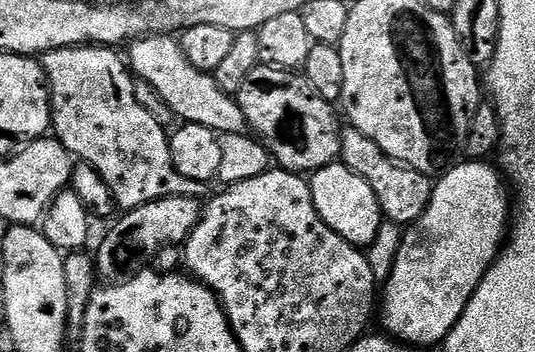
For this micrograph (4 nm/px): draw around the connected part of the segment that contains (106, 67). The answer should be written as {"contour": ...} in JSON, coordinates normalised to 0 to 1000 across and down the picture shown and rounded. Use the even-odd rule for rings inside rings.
{"contour":[[[144,128],[136,139],[105,139],[75,165],[77,196],[92,247],[95,366],[114,415],[135,435],[138,449],[161,457],[189,500],[207,557],[219,568],[221,597],[239,599],[267,588],[307,560],[393,557],[393,517],[350,509],[327,486],[316,426],[318,381],[310,358],[299,355],[282,327],[273,290],[256,278],[258,244],[236,165],[217,136],[193,128]]]}

